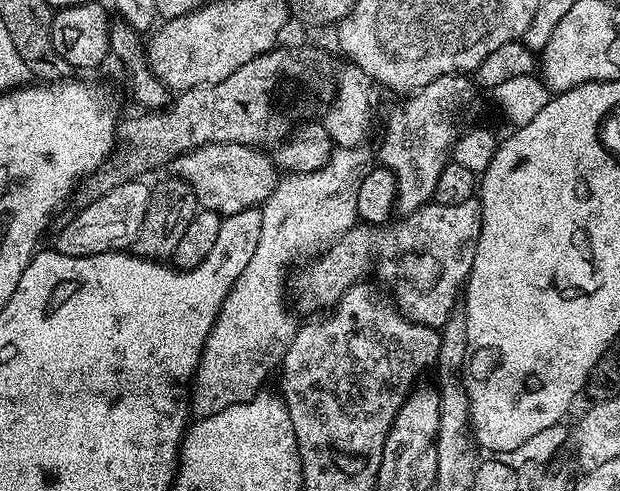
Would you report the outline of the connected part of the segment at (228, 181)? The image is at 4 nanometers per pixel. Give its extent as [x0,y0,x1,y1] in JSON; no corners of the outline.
[171,143,279,218]

